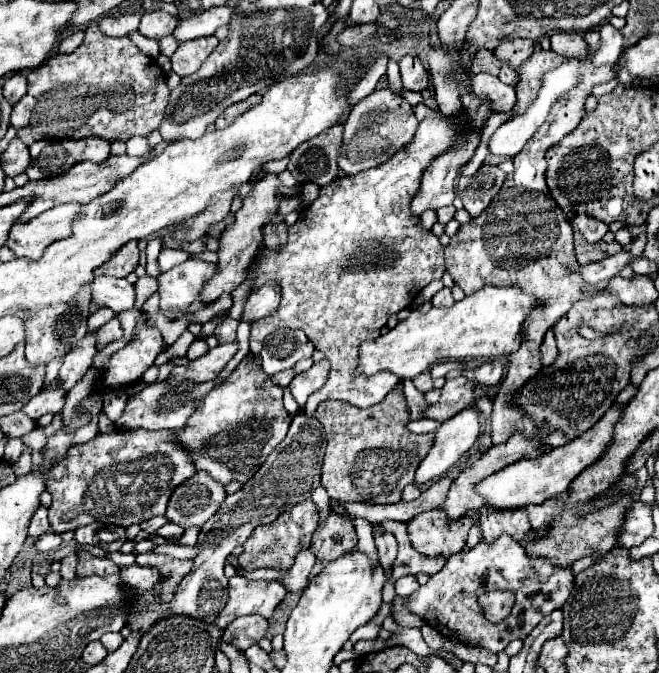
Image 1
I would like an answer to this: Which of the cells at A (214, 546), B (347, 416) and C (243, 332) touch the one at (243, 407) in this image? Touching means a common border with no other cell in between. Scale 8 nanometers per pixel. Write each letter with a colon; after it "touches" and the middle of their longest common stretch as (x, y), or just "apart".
A: touches (271, 452)
B: apart
C: touches (234, 369)

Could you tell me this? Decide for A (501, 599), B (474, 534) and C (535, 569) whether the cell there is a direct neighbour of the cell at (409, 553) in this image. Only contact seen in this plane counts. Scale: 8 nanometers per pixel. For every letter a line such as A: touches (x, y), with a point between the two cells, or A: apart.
A: apart
B: apart
C: touches (440, 569)

